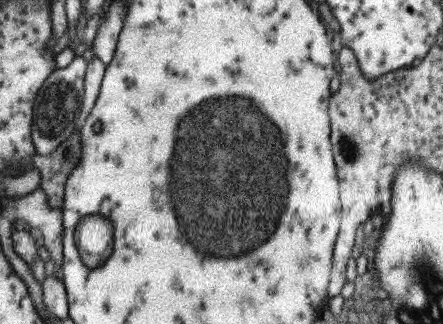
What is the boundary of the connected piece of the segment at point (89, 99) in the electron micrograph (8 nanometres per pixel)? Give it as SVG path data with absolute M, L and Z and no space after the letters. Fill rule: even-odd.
M94 57L91 62L88 63L84 81L83 103L79 117L73 127L72 134L80 132L88 115L91 112L91 108L94 108L98 93L100 91L101 83L103 83L102 79L104 77L105 70L106 65L96 57Z

